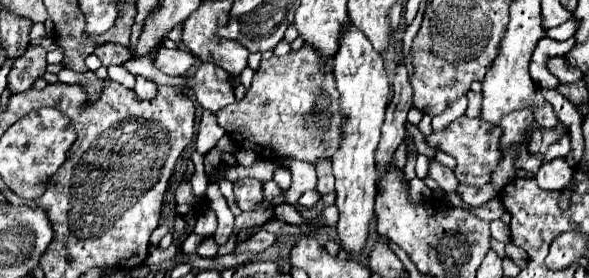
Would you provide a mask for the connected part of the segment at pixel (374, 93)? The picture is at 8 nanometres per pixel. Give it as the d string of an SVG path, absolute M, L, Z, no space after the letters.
M352 22L342 26L342 36L338 36L338 52L334 56L334 74L336 88L342 92L342 114L348 116L348 124L344 126L344 140L340 150L334 154L332 166L336 176L336 206L340 210L340 220L336 224L336 232L342 248L350 256L360 256L366 240L370 222L374 218L374 196L376 196L376 168L374 168L374 152L380 140L380 126L384 122L384 110L388 104L390 84L384 70L384 60L374 48L370 48L370 40Z

